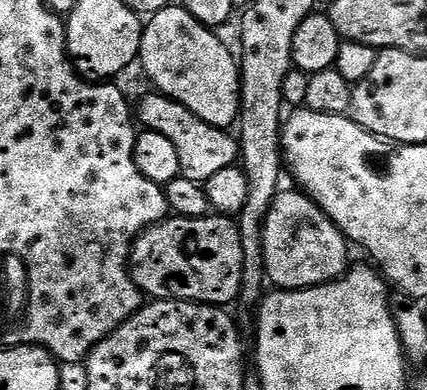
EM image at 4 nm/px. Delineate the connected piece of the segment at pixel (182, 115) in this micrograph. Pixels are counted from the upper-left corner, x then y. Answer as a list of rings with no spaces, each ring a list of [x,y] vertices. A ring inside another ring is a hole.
[[[154,94],[145,96],[139,107],[137,103],[137,119],[140,124],[143,122],[146,130],[161,133],[161,137],[167,138],[175,146],[177,158],[181,161],[179,174],[182,178],[205,185],[213,173],[234,167],[240,162],[239,140],[230,130],[209,125],[209,121],[201,121],[197,113],[185,109],[185,105],[168,95]]]

